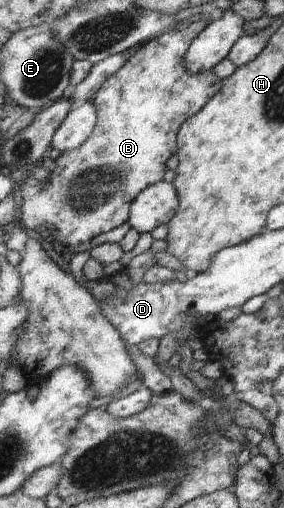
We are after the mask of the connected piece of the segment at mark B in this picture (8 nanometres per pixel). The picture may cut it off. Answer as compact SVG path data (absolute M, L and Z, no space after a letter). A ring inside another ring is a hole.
M205 21L193 23L179 22L157 39L153 39L138 49L125 63L125 67L103 83L95 95L93 103L98 110L98 123L92 137L75 151L61 152L56 158L56 166L48 172L44 180L26 174L18 177L24 203L21 221L24 228L37 229L47 226L59 244L67 246L74 254L82 253L95 237L115 230L115 227L129 222L130 210L137 195L163 181L167 173L167 161L177 154L177 135L181 125L199 114L205 105L223 89L224 81L213 71L189 73L185 69L185 55L197 37L208 27Z

